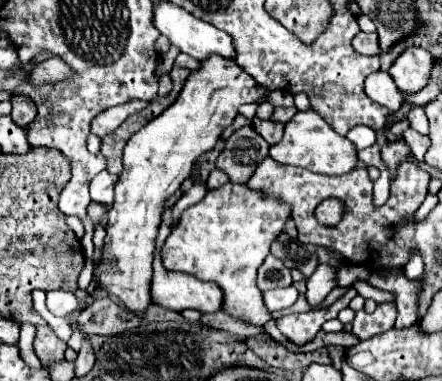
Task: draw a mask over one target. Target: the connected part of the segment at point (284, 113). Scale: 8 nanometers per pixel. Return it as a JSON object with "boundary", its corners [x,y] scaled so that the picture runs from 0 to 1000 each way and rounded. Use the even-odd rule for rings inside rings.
{"boundary":[[[661,278],[661,283],[620,283],[620,294],[615,294],[615,304],[611,304],[611,315],[615,320],[633,320],[633,325],[647,325],[652,315],[661,315],[661,304],[670,299],[670,283]]]}

